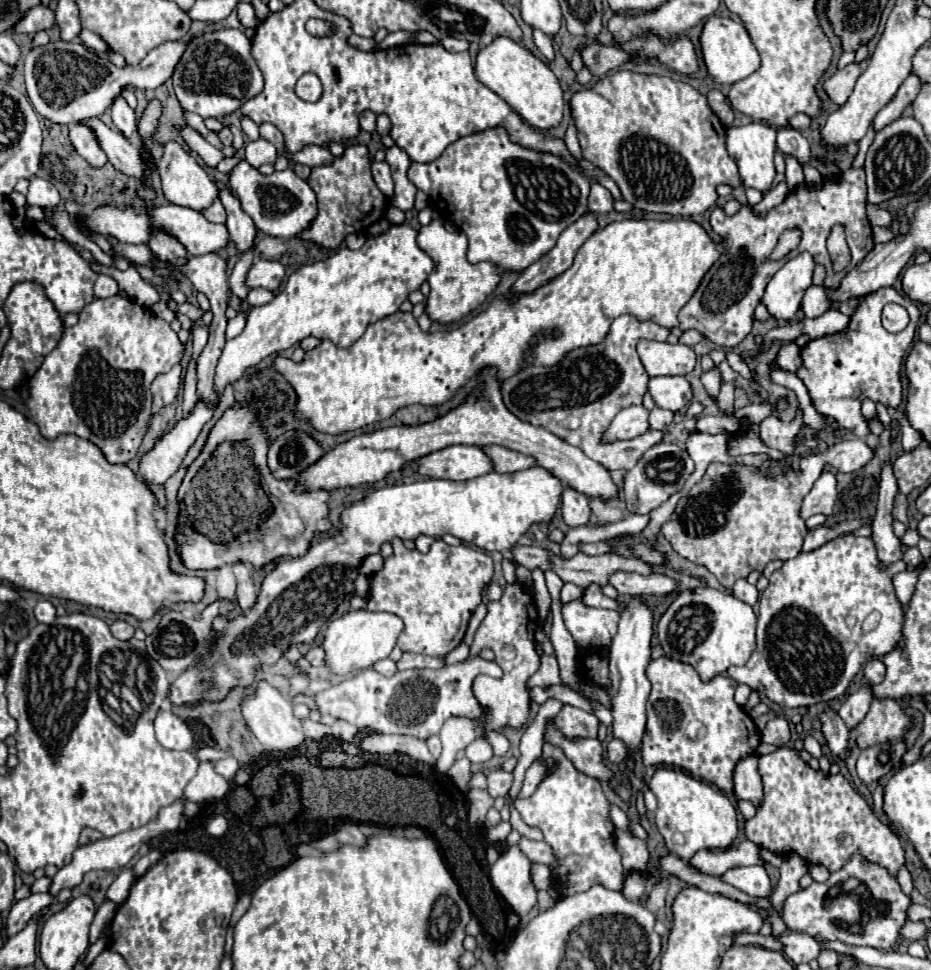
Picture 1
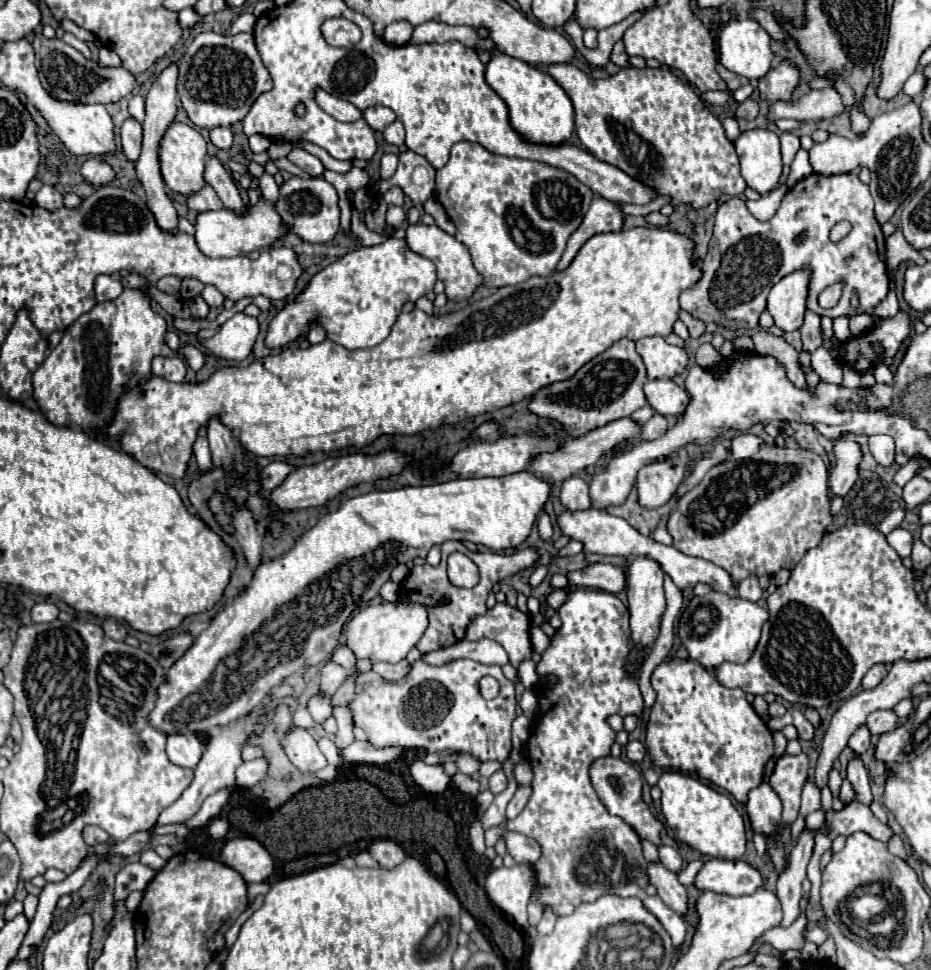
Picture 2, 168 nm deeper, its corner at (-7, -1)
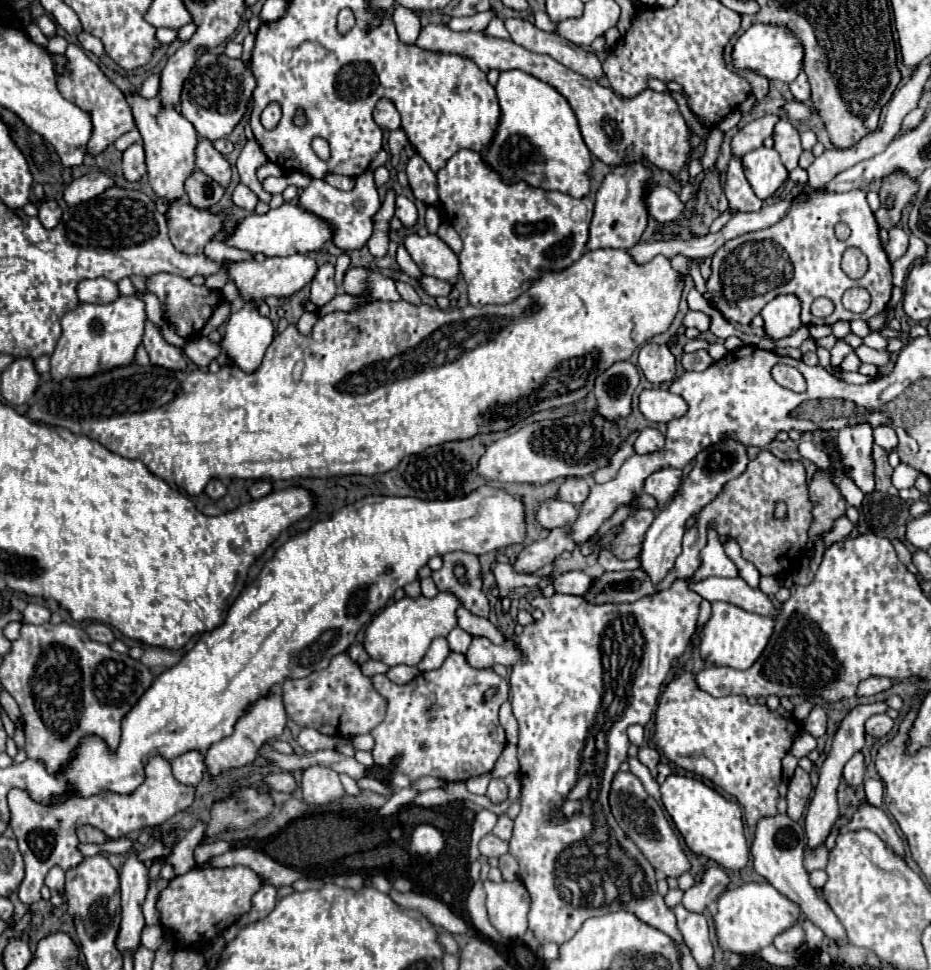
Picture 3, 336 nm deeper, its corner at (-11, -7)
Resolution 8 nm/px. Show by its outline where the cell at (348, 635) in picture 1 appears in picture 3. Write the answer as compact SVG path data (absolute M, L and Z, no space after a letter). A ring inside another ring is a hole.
M439 591L433 599L423 595L419 597L403 597L401 601L389 603L383 607L369 627L365 629L365 651L387 665L417 665L427 653L431 641L435 637L447 637L449 631L457 625L455 611L461 607L461 599L451 591Z

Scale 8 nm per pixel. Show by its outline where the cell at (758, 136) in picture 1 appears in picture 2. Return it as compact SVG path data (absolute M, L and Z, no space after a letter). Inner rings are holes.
M743 131L735 141L735 149L741 161L741 175L751 189L765 195L779 185L783 163L779 135L775 131Z

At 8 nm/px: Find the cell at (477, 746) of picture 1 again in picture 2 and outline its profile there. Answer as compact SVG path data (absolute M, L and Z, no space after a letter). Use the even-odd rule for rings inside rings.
M461 753L455 763L457 763L459 771L465 773L465 775L475 775L481 767L481 761L475 761L475 757L471 757L469 753Z

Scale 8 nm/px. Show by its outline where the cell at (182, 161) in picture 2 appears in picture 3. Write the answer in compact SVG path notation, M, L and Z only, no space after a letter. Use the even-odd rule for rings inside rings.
M127 91L125 99L135 119L135 125L143 137L149 185L157 193L157 197L171 203L185 193L183 183L195 169L195 147L199 141L197 131L193 123L189 123L175 107L163 107L159 97L145 99L137 91Z

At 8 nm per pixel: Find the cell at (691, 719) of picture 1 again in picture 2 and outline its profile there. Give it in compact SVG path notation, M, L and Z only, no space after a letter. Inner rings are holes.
M669 659L659 663L651 675L651 685L657 693L657 701L651 707L647 723L645 741L651 763L663 769L695 773L699 779L705 779L729 791L737 799L737 803L743 805L747 801L747 793L763 781L765 763L773 755L771 731L747 703L745 693L741 689L727 689L725 685L719 685L717 677L711 671L691 659Z

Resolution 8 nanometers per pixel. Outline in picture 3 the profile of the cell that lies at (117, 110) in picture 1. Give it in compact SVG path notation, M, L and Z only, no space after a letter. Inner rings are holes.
M133 143L125 153L123 153L123 175L127 181L135 183L147 173L145 169L145 153L139 143Z

